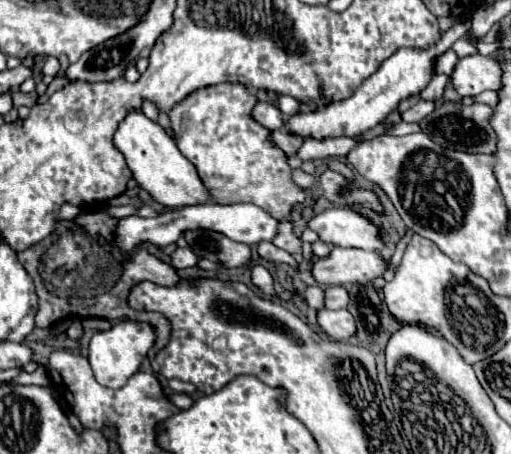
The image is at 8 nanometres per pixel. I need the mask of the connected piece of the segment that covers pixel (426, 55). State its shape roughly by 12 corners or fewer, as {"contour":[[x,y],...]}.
{"contour":[[457,19],[433,47],[397,49],[353,91],[287,119],[303,137],[355,137],[419,95],[463,39]]}

